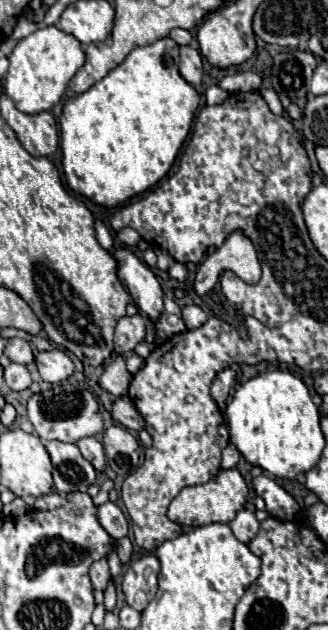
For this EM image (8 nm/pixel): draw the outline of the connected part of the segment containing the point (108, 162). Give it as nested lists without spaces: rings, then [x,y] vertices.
[[[170,37],[158,39],[148,47],[134,49],[104,79],[64,103],[60,115],[60,147],[64,177],[72,191],[88,197],[98,205],[116,207],[134,195],[144,193],[170,171],[200,105],[200,97],[194,87],[178,73],[176,61],[178,43]]]

